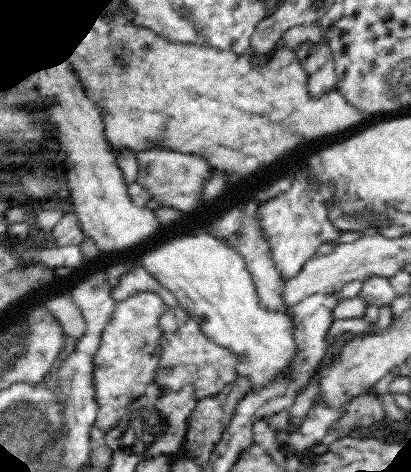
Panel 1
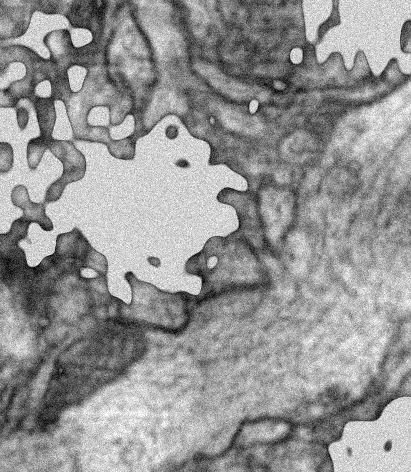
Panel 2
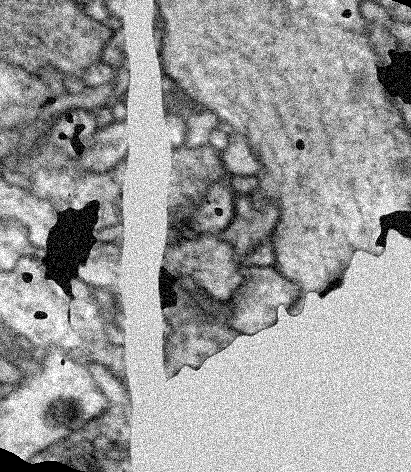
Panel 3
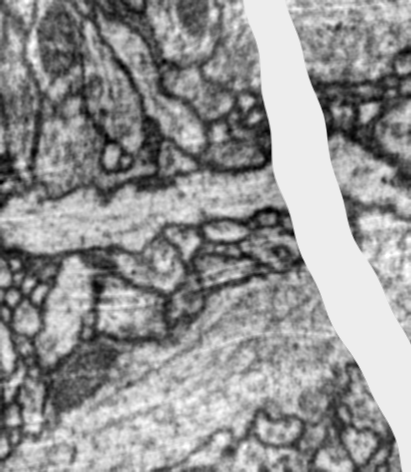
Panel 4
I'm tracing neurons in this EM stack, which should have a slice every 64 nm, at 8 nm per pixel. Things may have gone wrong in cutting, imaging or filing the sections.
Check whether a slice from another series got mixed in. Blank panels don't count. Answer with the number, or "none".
none

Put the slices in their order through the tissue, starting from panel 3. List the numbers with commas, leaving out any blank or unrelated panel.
3, 2, 4, 1

